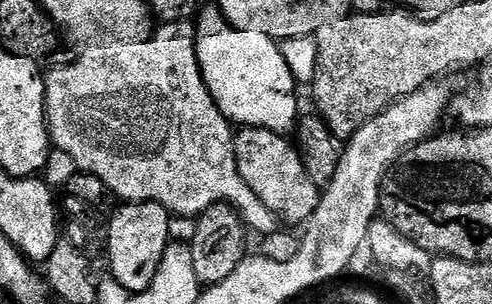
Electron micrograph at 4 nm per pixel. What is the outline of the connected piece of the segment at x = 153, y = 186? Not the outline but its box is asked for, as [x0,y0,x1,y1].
[45,21,276,235]

